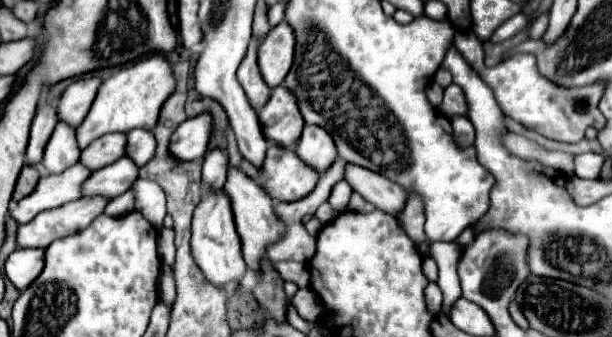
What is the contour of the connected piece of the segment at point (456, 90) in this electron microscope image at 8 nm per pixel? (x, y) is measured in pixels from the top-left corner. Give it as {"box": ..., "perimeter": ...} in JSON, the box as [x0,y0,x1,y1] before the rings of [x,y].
{"box":[440,84,468,116],"perimeter":[[[450,84],[446,90],[444,90],[444,102],[440,104],[440,110],[442,114],[446,116],[456,116],[456,114],[466,114],[468,112],[468,106],[466,106],[466,100],[464,100],[464,92],[458,84]]]}

